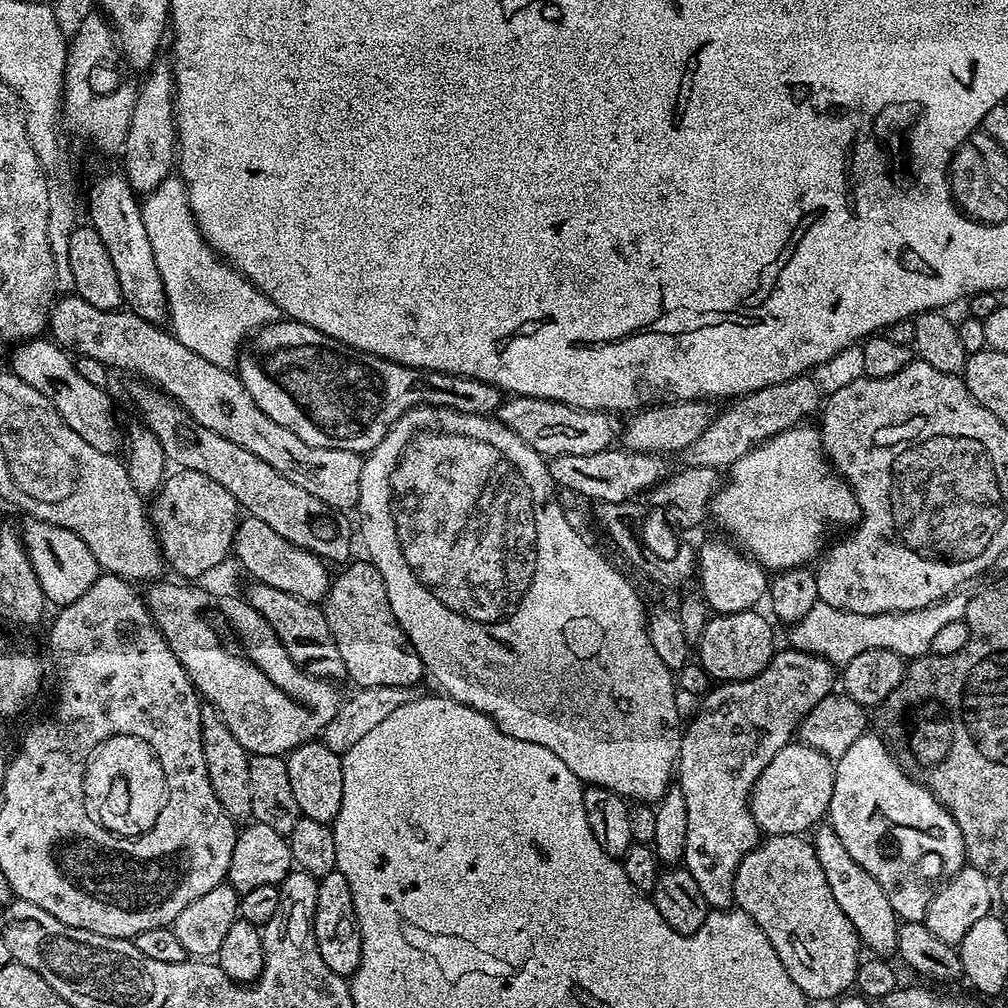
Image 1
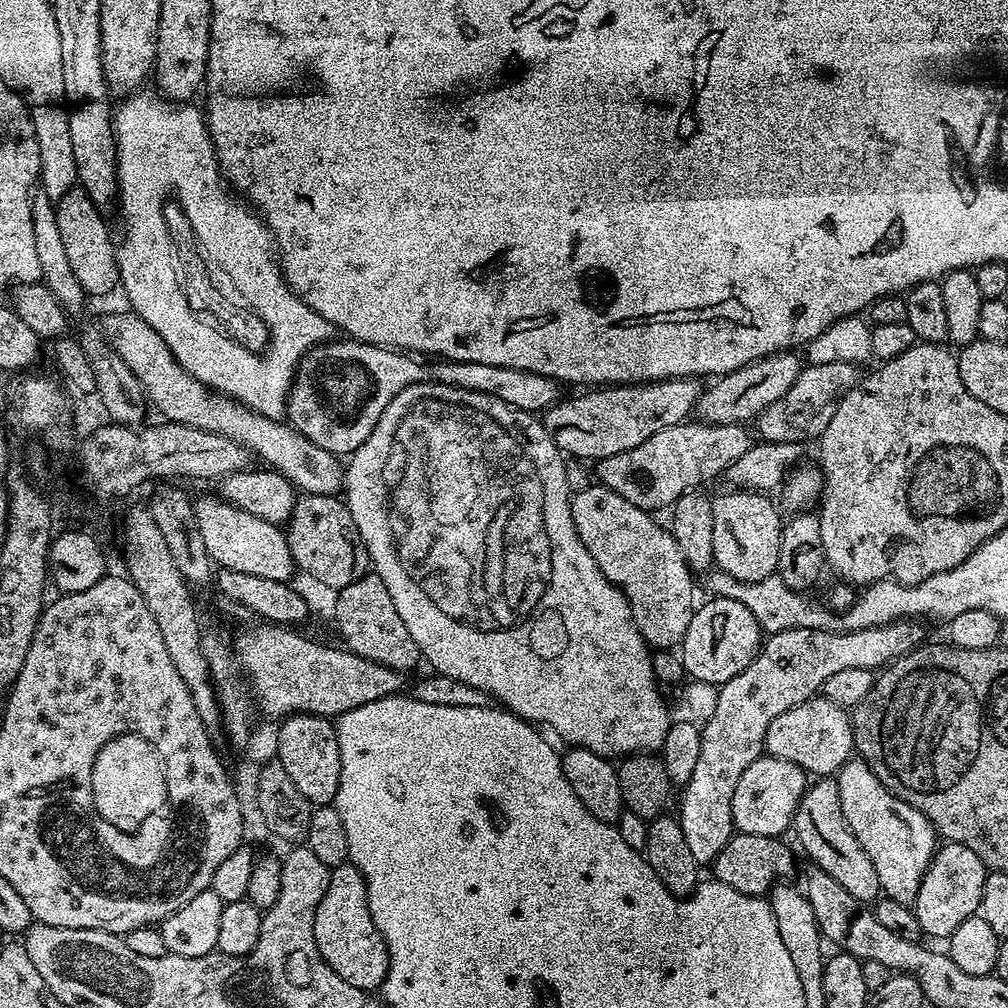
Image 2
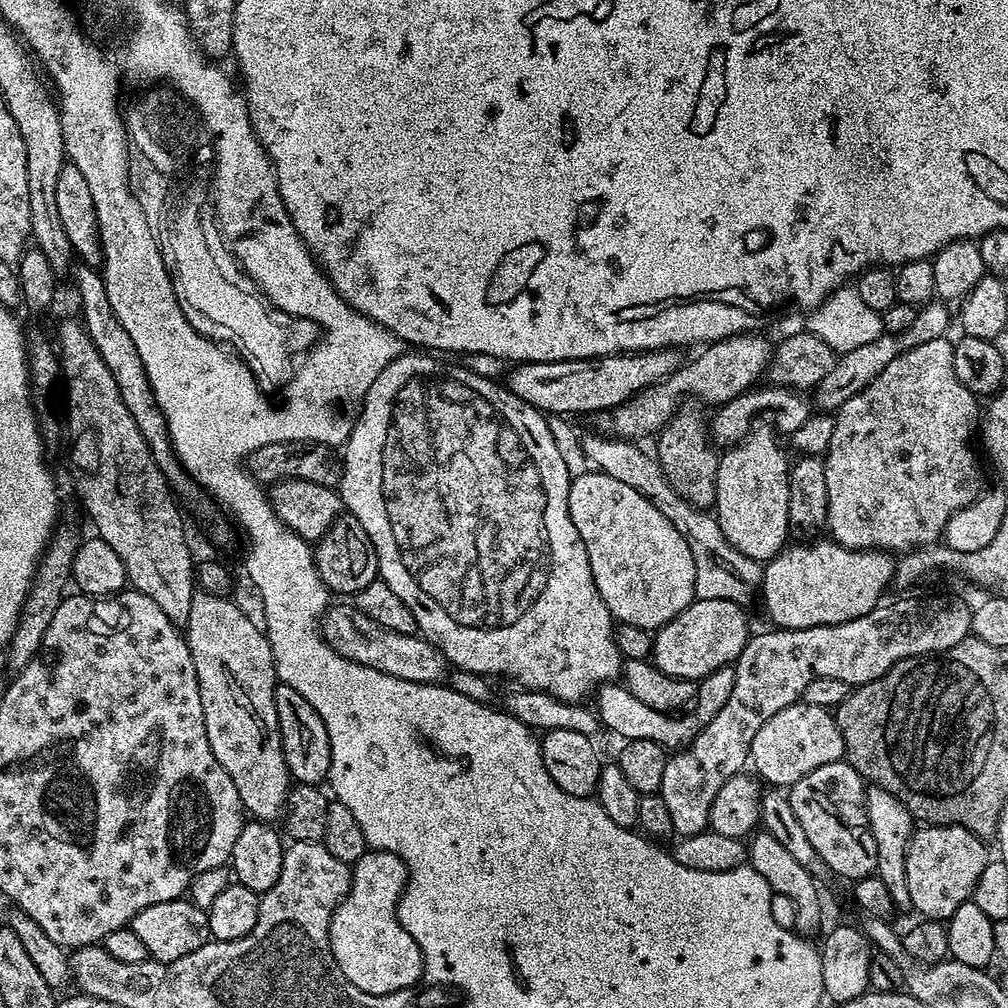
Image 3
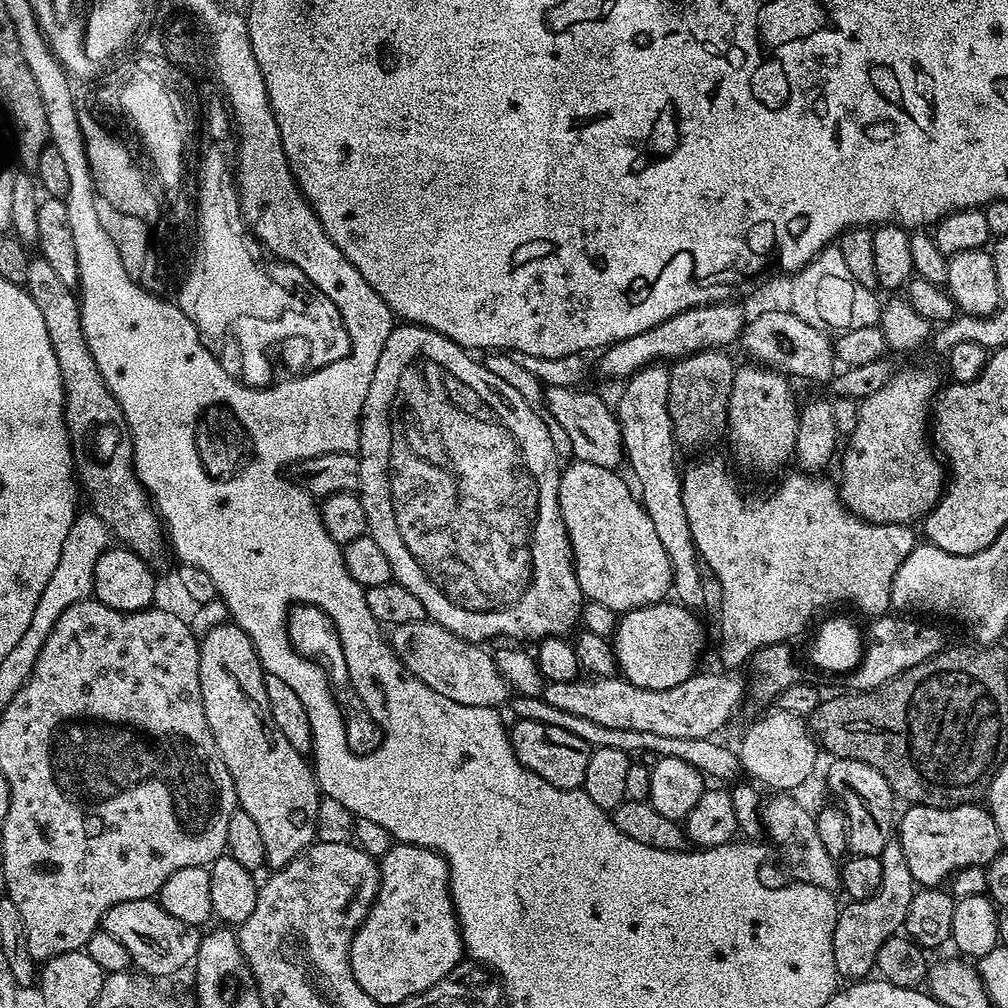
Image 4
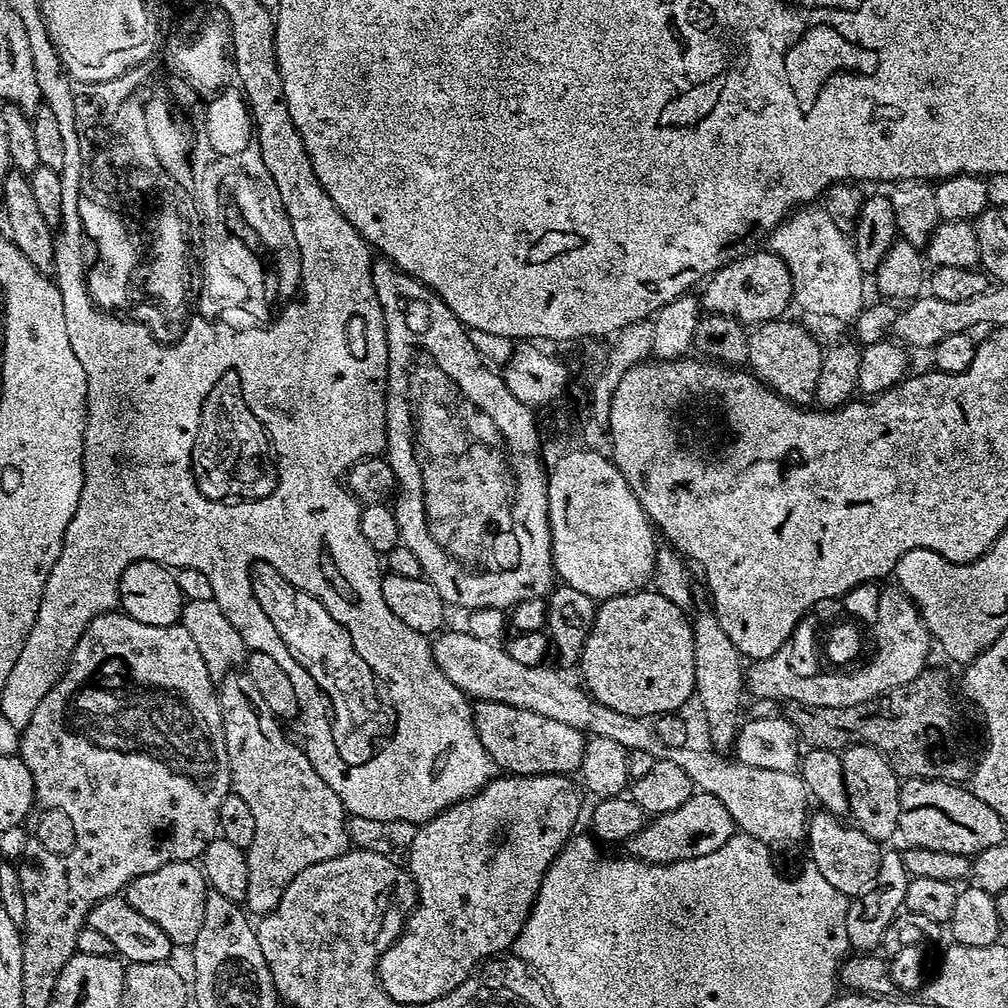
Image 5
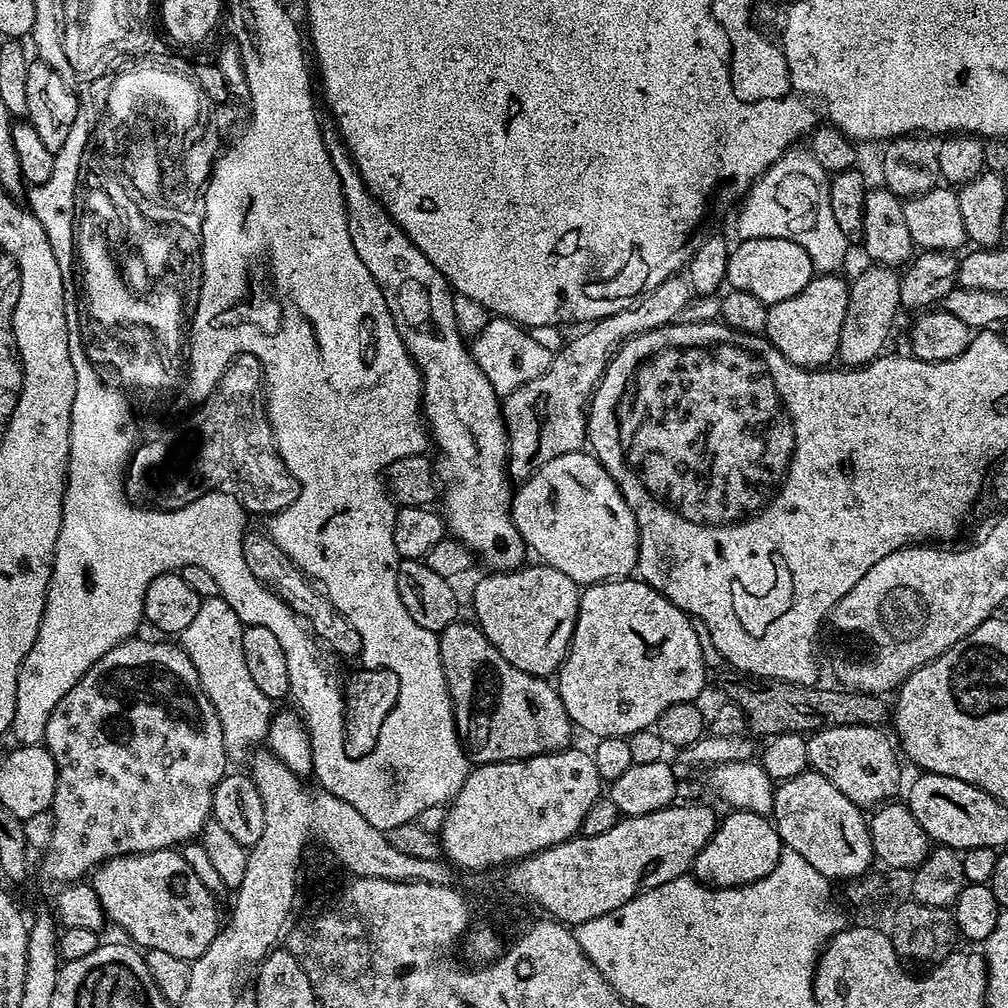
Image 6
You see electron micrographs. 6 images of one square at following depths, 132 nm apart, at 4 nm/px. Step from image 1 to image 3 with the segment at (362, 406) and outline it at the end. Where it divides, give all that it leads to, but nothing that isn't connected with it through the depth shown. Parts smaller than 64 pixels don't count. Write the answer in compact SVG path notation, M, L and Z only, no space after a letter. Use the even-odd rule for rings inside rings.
M659 348L653 352L634 352L618 356L599 356L589 360L563 360L562 362L520 362L515 365L512 373L507 373L506 387L522 402L534 406L539 412L567 417L568 412L600 412L617 408L626 403L631 396L636 395L652 384L662 382L670 374L680 369L682 363L681 349Z

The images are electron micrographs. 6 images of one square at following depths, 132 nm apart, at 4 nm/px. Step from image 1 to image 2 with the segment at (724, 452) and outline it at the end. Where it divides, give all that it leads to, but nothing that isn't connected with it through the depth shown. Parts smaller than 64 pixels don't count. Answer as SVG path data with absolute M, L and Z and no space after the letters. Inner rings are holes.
M822 362L801 367L798 378L790 390L778 402L766 406L758 417L759 439L764 442L805 442L815 441L830 426L834 410L842 398L858 383L857 365L846 362Z

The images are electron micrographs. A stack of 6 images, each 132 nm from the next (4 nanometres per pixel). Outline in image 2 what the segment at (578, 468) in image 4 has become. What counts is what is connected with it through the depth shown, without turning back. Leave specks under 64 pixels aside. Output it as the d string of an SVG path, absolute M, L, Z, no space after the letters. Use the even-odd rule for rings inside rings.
M599 482L593 485L571 497L578 538L590 550L604 577L627 598L632 620L645 644L656 650L675 649L684 641L694 611L694 573L683 560L671 531L660 525L653 513L643 512L634 502L626 502L622 494L614 494Z

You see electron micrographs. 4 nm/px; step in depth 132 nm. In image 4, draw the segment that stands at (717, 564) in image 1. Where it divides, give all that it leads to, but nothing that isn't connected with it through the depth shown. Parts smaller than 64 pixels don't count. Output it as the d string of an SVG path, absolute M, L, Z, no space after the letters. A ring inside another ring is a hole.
M744 362L733 374L730 390L726 437L740 464L750 471L776 472L794 456L794 442L798 438L798 403L792 397L789 377L774 368L755 362Z

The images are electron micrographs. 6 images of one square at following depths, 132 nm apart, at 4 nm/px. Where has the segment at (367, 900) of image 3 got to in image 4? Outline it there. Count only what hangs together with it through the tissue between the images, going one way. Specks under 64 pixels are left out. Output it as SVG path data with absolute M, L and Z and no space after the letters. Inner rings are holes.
M396 842L393 843L388 853L379 857L378 863L380 865L380 889L376 895L376 900L372 903L372 909L368 911L366 918L360 923L360 929L354 934L348 957L358 986L362 986L362 990L366 990L366 994L370 994L370 998L374 998L374 1002L378 1002L382 1006L388 1006L388 1004L398 1006L403 1000L422 995L423 992L430 990L453 972L465 955L464 939L460 937L460 923L456 920L456 911L452 905L452 894L448 890L448 863L439 852L433 852L432 849L423 848L422 846Z

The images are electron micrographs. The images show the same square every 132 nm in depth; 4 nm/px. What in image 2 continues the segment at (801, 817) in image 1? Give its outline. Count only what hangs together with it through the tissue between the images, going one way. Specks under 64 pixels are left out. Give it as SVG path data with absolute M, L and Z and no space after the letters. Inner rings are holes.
M767 754L758 757L738 778L738 786L734 786L732 799L732 827L739 834L754 834L755 836L783 837L784 831L792 828L792 819L796 817L798 802L810 783L809 773L803 772L794 762L786 762L782 758L774 758Z

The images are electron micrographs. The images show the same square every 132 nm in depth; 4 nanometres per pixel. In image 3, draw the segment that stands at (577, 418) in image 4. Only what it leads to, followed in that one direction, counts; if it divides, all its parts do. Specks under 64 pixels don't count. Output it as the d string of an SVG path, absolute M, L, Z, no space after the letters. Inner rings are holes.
M588 436L584 440L584 456L589 460L593 469L610 474L610 478L618 478L618 482L626 482L626 486L634 486L638 494L642 494L662 515L670 518L674 530L686 538L690 546L690 554L694 554L694 590L697 600L729 600L741 606L747 605L751 596L757 595L760 579L764 570L759 560L746 558L722 534L715 515L703 509L695 508L690 502L680 497L671 488L670 482L663 476L657 461L649 457L631 440L623 438L609 438L604 436ZM605 436L605 437L604 437ZM608 439L608 440L607 440Z

